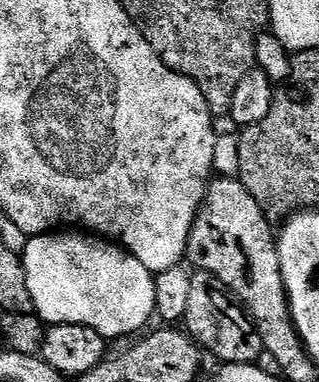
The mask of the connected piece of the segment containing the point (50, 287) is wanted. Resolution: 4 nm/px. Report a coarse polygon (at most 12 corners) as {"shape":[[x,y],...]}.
{"shape":[[86,232],[20,257],[33,313],[113,340],[155,317],[154,275]]}

